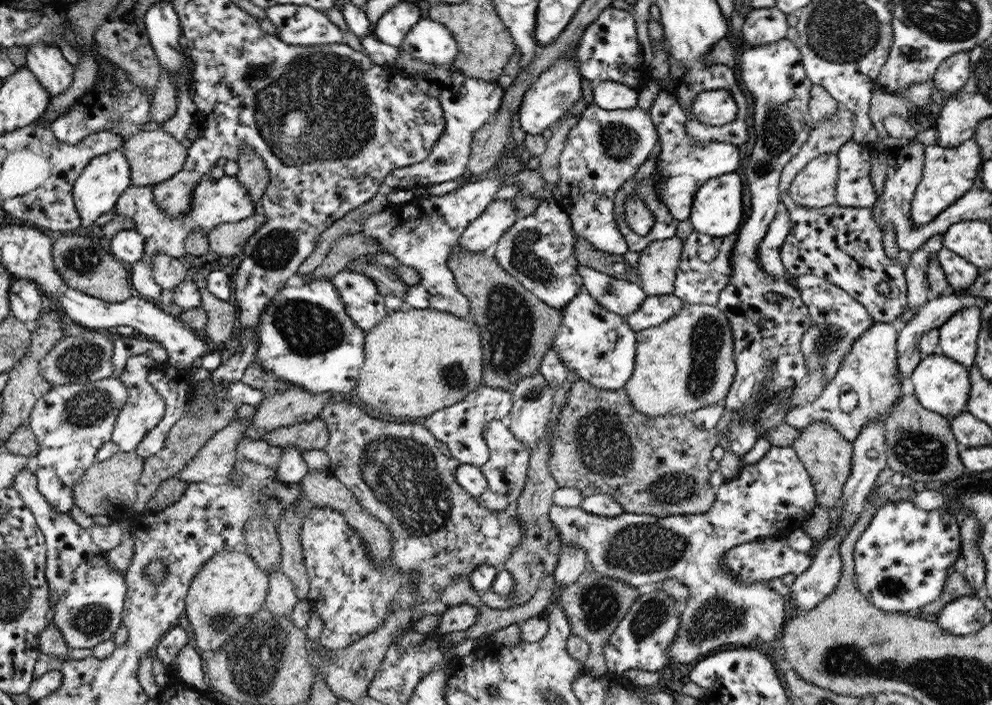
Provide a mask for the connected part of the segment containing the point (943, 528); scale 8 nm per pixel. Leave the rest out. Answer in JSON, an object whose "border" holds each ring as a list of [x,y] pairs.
{"border":[[[912,501],[888,502],[876,510],[870,525],[858,538],[853,557],[855,586],[872,606],[886,613],[914,615],[916,610],[934,603],[944,593],[950,572],[963,556],[957,519],[946,508],[924,510]]]}

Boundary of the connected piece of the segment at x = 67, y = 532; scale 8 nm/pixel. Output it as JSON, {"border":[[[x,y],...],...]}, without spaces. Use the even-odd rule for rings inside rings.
{"border":[[[24,467],[10,488],[14,488],[30,508],[47,547],[47,582],[51,585],[50,617],[70,648],[94,648],[111,640],[123,621],[128,585],[121,565],[111,568],[88,529],[72,519],[71,512],[54,510],[38,491],[37,477]]]}

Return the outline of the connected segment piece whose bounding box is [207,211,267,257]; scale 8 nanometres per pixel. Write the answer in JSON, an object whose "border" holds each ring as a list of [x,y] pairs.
{"border":[[[259,211],[243,221],[215,226],[207,236],[209,250],[213,250],[216,256],[223,257],[241,254],[247,240],[266,222],[266,219],[266,215]]]}

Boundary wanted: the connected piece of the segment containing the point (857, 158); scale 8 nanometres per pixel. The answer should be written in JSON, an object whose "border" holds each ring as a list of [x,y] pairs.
{"border":[[[852,139],[839,148],[836,203],[840,206],[871,208],[877,201],[871,179],[872,151],[872,147]]]}

